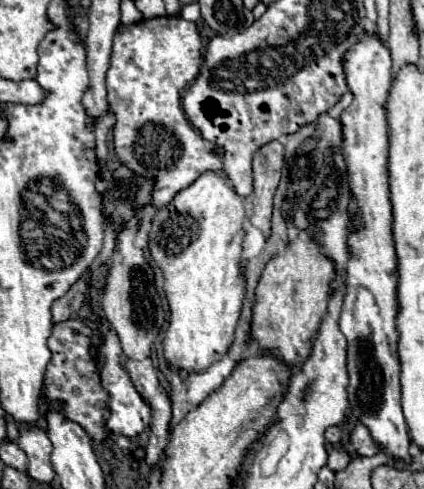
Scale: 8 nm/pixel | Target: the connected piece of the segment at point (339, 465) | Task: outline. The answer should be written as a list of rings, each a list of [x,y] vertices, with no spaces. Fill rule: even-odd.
[[[335,448],[335,450],[329,454],[327,466],[329,466],[333,472],[339,472],[339,470],[343,470],[343,468],[345,468],[349,462],[351,462],[351,456],[347,456],[343,450]]]

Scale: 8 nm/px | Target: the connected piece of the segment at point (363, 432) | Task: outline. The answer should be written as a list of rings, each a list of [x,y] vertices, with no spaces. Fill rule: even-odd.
[[[357,424],[351,434],[351,448],[357,452],[357,456],[373,456],[379,452],[377,442],[373,440],[369,428],[365,424]]]

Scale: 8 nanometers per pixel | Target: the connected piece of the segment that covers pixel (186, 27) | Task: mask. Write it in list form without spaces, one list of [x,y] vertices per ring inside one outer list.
[[[175,16],[139,20],[135,24],[121,24],[115,30],[113,52],[107,68],[107,78],[105,78],[109,112],[115,116],[113,146],[119,162],[127,166],[135,178],[153,180],[153,192],[149,202],[153,208],[163,208],[165,204],[169,204],[179,190],[191,184],[205,170],[215,170],[223,174],[221,160],[215,154],[209,154],[209,148],[205,150],[205,140],[193,130],[193,126],[185,118],[183,104],[181,104],[181,92],[199,74],[202,47],[197,26],[193,22]]]

